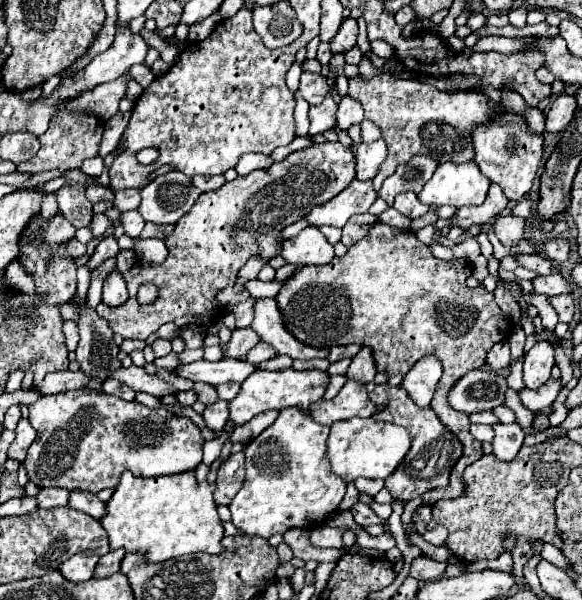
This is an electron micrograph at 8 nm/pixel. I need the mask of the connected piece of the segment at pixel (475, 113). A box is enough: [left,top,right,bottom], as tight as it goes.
[348,73,500,193]

